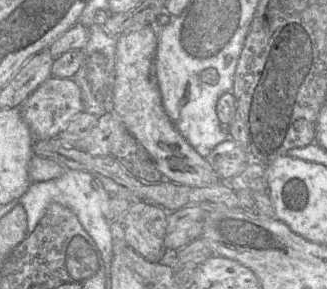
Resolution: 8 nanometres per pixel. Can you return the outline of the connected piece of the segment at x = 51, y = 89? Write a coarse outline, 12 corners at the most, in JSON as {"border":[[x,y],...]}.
{"border":[[49,77],[19,107],[34,140],[83,111],[73,78]]}

